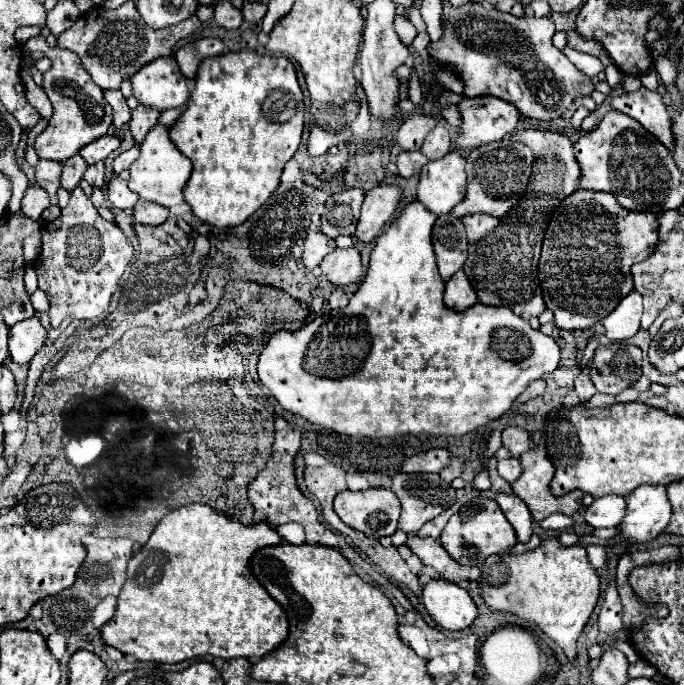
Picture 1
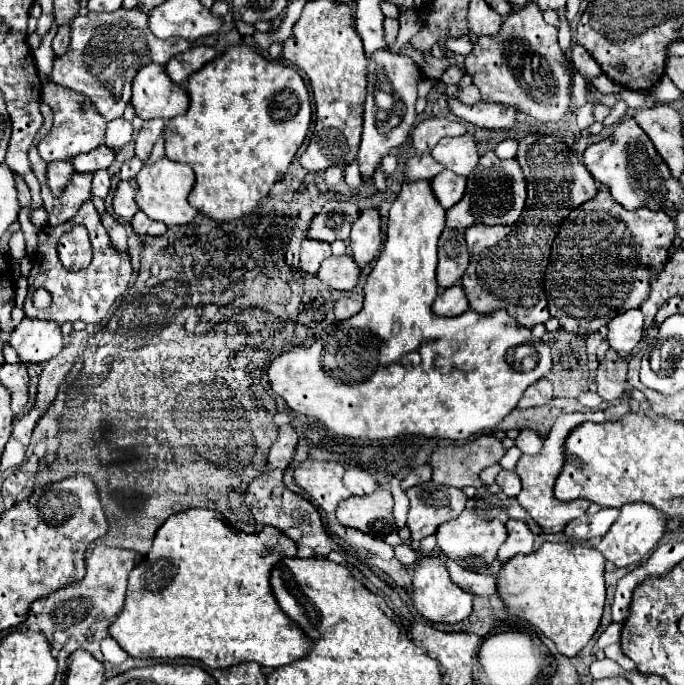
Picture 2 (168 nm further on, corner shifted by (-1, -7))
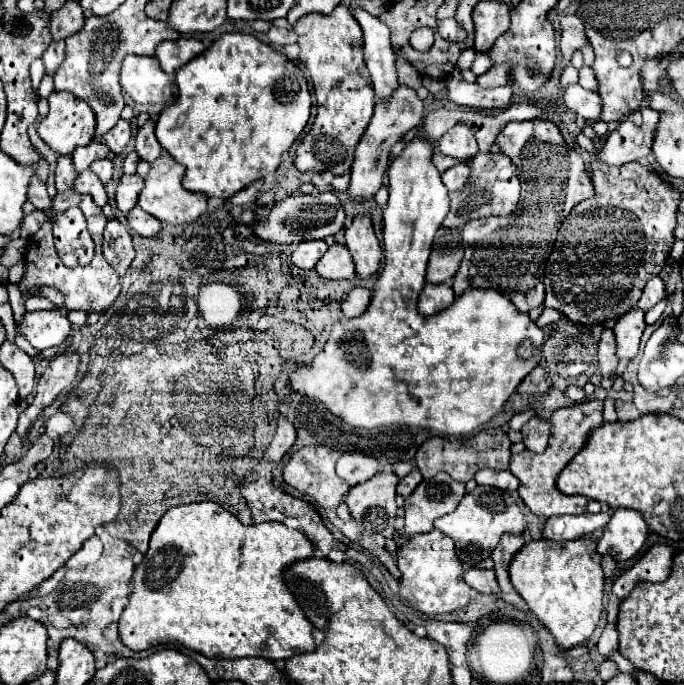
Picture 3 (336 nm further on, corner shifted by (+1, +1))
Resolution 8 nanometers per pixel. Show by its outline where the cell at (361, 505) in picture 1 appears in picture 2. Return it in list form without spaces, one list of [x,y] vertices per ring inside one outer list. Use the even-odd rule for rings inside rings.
[[[379,487],[371,495],[349,497],[337,507],[337,519],[345,527],[359,529],[389,545],[401,545],[399,529],[393,521],[393,497],[391,491]]]

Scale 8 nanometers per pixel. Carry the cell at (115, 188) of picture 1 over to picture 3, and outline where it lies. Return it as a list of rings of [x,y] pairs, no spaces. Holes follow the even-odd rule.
[[[137,173],[135,175],[123,175],[119,179],[117,193],[115,193],[115,203],[123,213],[127,213],[129,209],[133,209],[137,205],[137,195],[139,195],[143,185],[145,183]]]

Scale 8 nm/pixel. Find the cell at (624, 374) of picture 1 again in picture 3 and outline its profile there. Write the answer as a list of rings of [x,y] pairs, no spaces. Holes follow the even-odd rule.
[[[603,329],[601,341],[599,341],[599,369],[601,377],[613,377],[619,365],[617,357],[617,343],[611,329]]]

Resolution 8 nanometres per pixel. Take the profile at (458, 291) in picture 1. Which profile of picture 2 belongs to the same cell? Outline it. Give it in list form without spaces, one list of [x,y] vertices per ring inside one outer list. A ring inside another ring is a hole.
[[[457,283],[449,289],[439,289],[439,295],[433,303],[433,313],[439,317],[457,317],[469,309],[463,287]]]

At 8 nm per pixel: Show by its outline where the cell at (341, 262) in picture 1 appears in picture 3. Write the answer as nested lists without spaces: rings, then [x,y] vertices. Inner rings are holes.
[[[331,245],[315,265],[315,271],[325,279],[351,279],[355,275],[353,259],[345,245]]]

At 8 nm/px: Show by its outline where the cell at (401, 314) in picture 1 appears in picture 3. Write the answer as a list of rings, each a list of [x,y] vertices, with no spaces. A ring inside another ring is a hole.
[[[413,139],[387,169],[389,201],[383,211],[385,259],[371,293],[369,309],[359,317],[337,321],[323,351],[289,375],[293,393],[321,401],[335,417],[353,427],[413,425],[435,429],[441,435],[469,435],[505,405],[517,385],[541,361],[543,331],[497,291],[465,291],[443,313],[431,317],[417,313],[417,297],[425,287],[427,255],[431,253],[437,229],[449,213],[449,195],[439,171],[431,163],[431,155],[433,149],[425,139]]]

